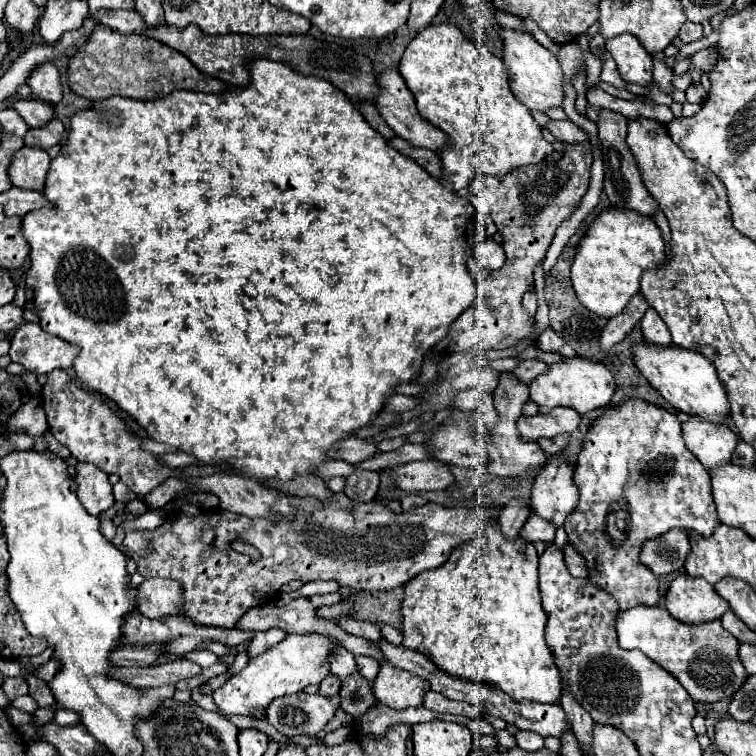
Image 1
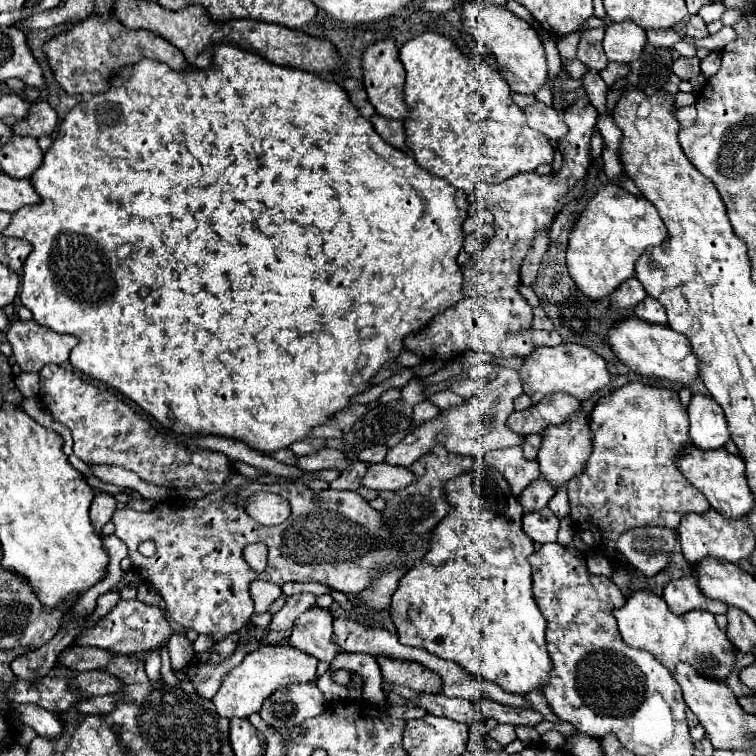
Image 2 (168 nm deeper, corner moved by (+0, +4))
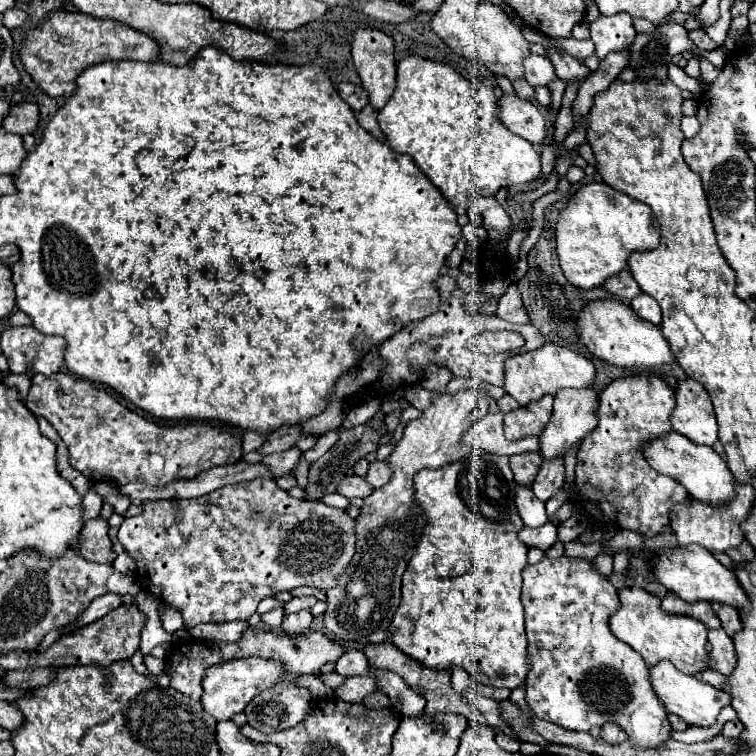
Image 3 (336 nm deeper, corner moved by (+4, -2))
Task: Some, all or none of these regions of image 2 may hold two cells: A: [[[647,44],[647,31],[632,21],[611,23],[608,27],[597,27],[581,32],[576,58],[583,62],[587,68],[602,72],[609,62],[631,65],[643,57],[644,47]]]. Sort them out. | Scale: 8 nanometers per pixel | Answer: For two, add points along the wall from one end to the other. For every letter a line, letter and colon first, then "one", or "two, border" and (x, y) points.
A: two, border (605, 28), (602, 37), (602, 48), (609, 61)

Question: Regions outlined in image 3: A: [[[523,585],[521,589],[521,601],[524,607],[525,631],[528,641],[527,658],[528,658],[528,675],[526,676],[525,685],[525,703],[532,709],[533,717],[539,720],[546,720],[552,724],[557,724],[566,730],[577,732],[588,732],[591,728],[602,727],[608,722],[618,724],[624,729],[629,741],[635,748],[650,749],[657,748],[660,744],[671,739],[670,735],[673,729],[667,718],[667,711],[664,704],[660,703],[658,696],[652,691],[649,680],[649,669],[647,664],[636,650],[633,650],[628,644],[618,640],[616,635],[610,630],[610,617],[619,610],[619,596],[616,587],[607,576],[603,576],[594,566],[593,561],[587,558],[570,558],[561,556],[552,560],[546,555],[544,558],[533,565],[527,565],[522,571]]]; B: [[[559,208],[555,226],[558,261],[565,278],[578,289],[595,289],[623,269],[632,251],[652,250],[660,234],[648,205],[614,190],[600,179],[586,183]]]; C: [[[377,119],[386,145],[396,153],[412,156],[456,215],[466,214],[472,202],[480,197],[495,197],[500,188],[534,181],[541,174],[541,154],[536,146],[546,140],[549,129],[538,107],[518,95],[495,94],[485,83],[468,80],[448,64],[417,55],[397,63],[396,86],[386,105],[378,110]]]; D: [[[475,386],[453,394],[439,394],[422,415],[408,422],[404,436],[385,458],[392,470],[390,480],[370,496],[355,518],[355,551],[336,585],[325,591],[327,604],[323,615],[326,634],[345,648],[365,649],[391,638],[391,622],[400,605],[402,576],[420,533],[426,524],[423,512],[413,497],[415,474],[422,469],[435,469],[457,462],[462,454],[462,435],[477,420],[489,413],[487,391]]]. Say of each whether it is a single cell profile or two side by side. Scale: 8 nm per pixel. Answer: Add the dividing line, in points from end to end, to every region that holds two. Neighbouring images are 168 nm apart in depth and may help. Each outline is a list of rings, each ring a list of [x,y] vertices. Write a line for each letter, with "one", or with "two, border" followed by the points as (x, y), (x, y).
A: one
B: one
C: two, border (498, 94), (496, 97), (498, 119), (510, 131), (535, 146)
D: one

